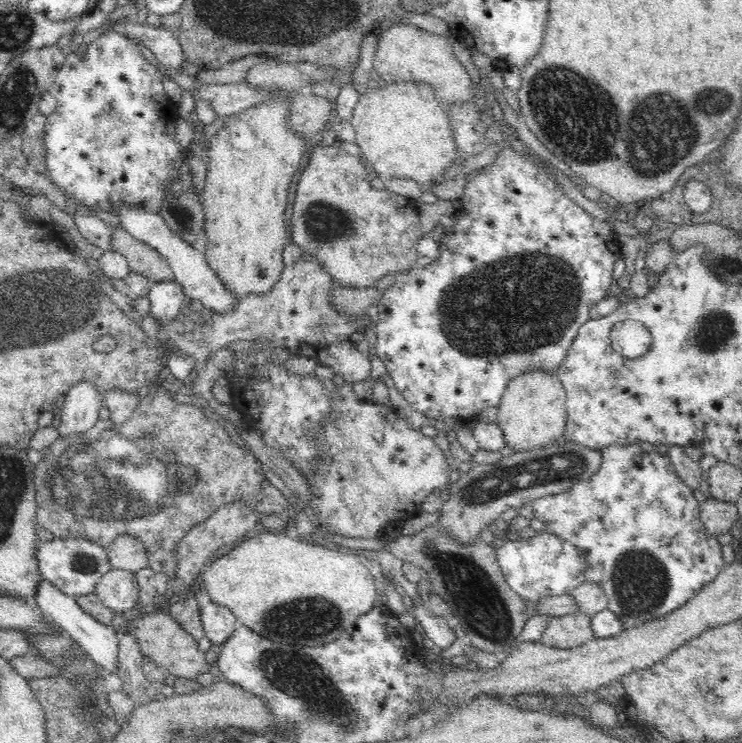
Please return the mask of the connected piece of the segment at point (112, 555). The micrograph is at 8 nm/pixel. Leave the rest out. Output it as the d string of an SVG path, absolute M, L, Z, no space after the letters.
M130 534L120 535L107 547L112 569L128 570L132 574L149 567L149 554L142 539Z

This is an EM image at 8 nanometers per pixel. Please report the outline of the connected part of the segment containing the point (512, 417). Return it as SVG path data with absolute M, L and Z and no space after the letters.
M528 370L520 374L518 378L510 380L504 394L497 406L497 425L502 428L504 441L514 453L532 451L543 448L554 443L555 440L562 440L566 433L566 408L567 392L561 380L555 372L542 372L541 370Z

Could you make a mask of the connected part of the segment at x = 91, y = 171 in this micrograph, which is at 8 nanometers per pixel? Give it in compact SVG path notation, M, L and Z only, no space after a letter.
M107 32L98 36L94 41L87 44L83 49L73 49L73 52L65 58L58 76L49 88L50 95L56 98L58 106L53 114L47 116L45 124L44 146L46 149L45 163L47 176L53 183L74 201L82 203L92 209L113 212L115 206L120 202L132 207L142 207L150 212L158 213L161 202L165 197L166 188L174 182L174 176L180 170L180 162L185 158L184 147L176 138L176 122L178 120L178 104L174 103L166 93L163 86L163 76L152 64L148 63L140 53L138 45L132 38L124 36L122 32Z

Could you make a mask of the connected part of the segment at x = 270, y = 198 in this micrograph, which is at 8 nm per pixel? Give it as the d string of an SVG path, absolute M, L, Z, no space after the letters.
M274 94L270 100L258 104L258 106L248 107L243 111L231 114L225 119L225 125L209 140L211 144L207 148L207 173L205 179L205 186L202 195L203 209L205 210L205 220L203 225L203 232L206 235L205 257L208 261L210 268L218 274L220 280L224 282L226 288L232 291L236 298L241 299L247 294L264 294L267 293L272 286L274 286L281 274L286 268L283 261L283 250L288 243L288 232L286 230L286 222L284 222L284 212L286 212L286 196L288 196L288 186L292 182L292 176L294 172L298 170L300 166L301 156L306 149L310 149L309 142L301 141L301 136L298 133L294 133L288 126L288 114L290 114L291 102L287 98L281 98Z

